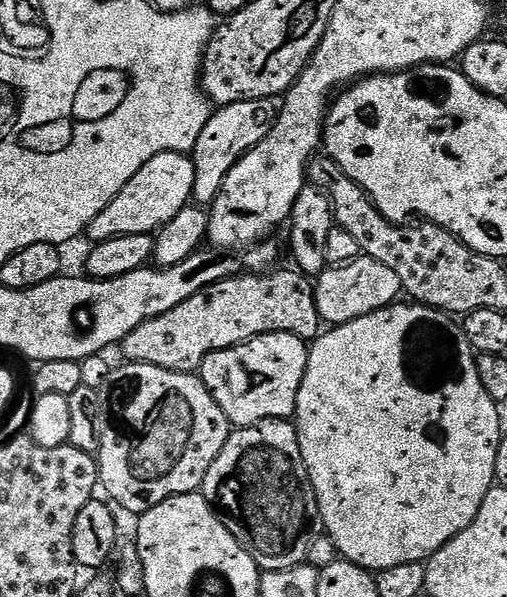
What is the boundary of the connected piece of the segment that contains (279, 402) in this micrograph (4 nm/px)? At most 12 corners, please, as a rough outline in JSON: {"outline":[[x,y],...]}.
{"outline":[[296,335],[208,354],[231,426],[290,419],[309,354]]}

